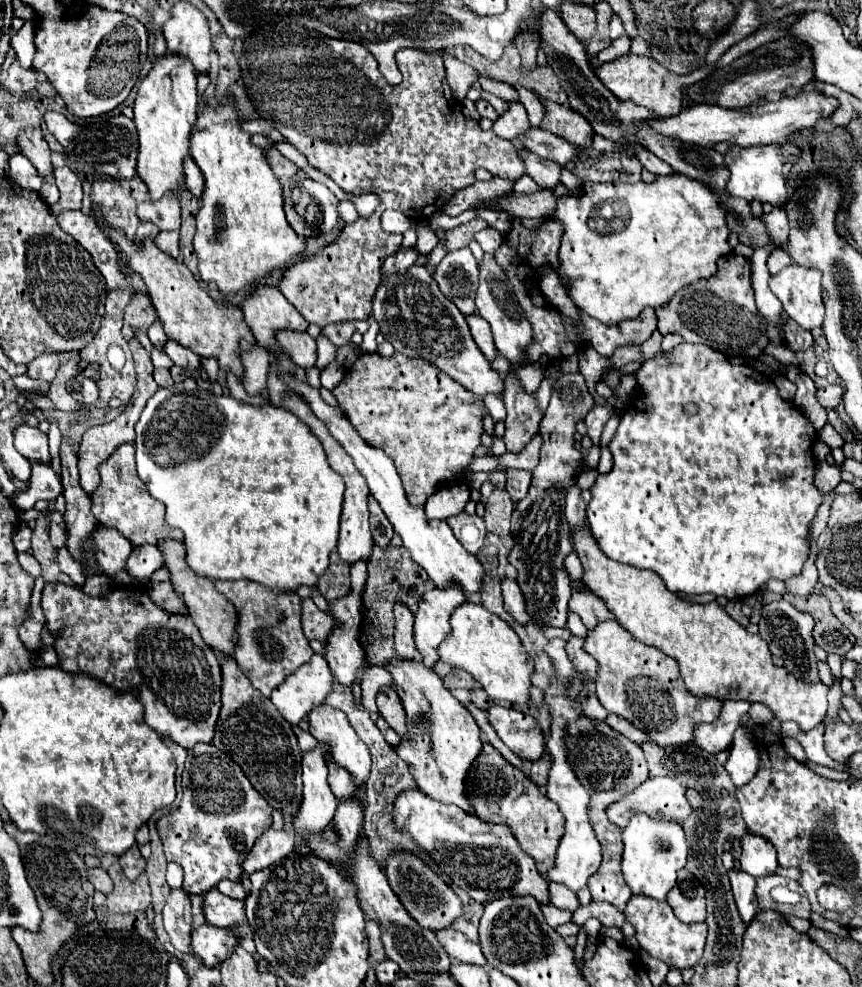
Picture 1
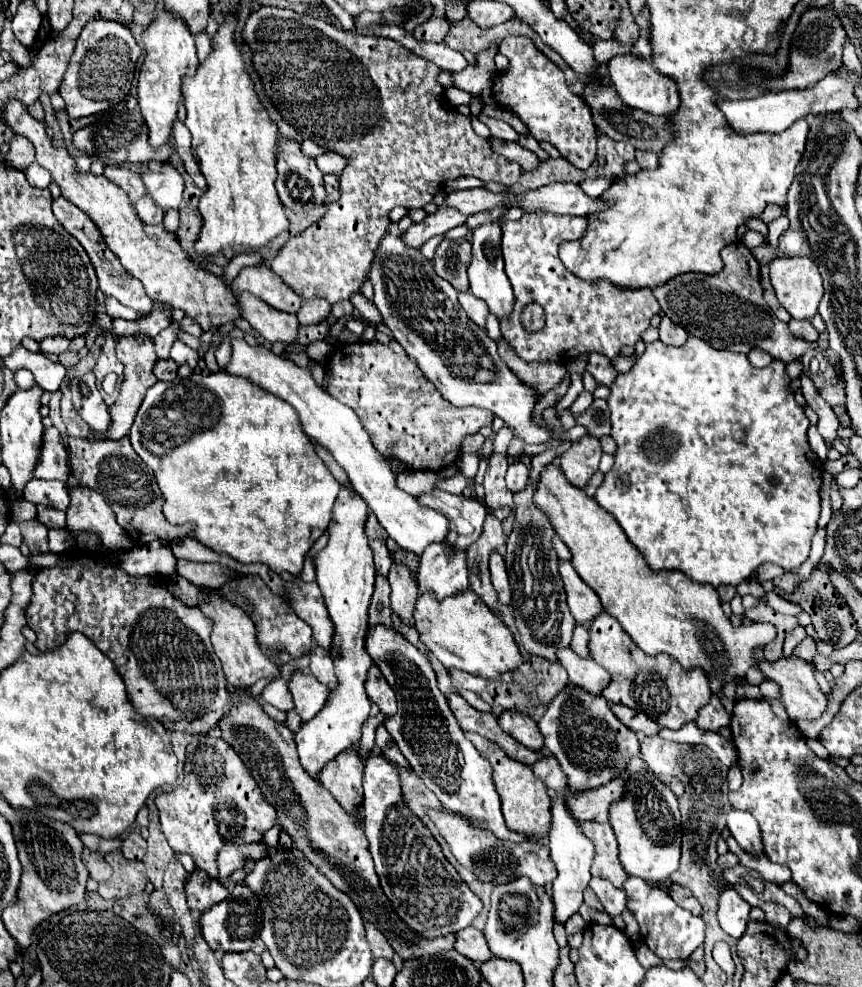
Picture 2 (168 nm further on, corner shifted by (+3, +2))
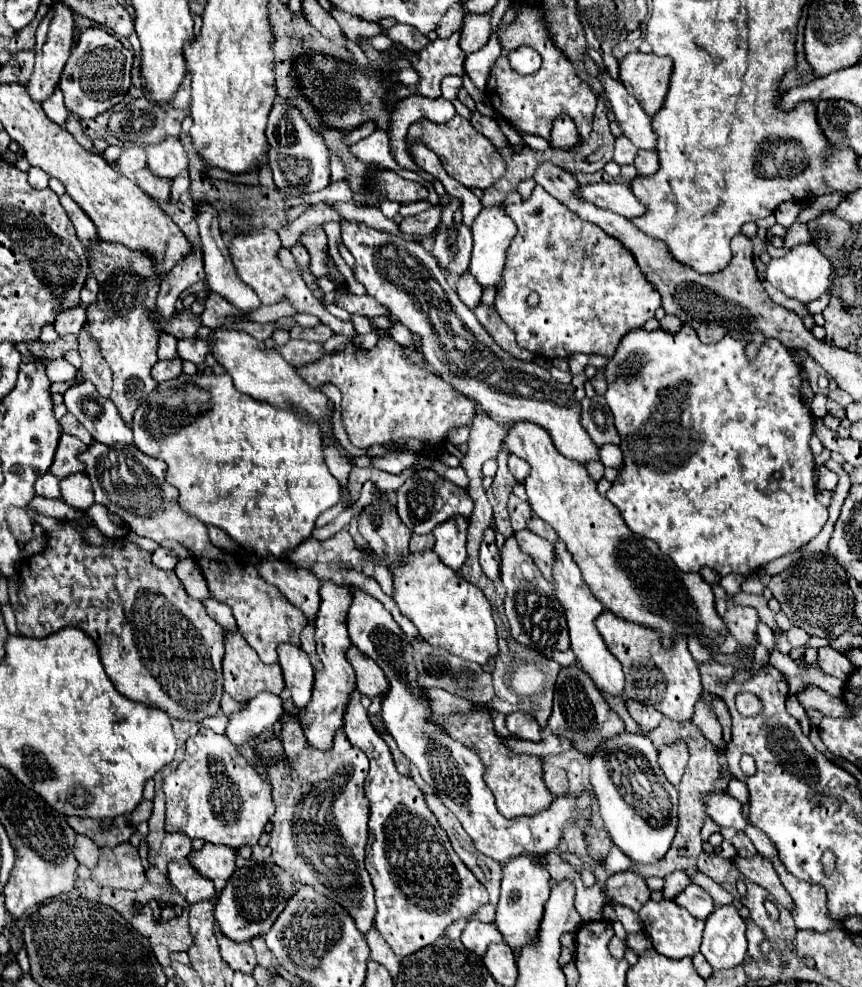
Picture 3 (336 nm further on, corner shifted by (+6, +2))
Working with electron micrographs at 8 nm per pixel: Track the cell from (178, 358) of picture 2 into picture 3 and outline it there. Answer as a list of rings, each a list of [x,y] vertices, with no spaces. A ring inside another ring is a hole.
[[[216,328],[210,332],[210,336],[206,340],[196,338],[196,336],[178,340],[178,352],[180,352],[182,360],[190,360],[194,364],[202,364],[206,354],[212,352],[216,362],[222,364],[226,368],[226,372],[232,376],[234,388],[252,398],[266,400],[280,408],[292,408],[298,412],[306,412],[316,422],[320,422],[320,418],[328,414],[326,394],[320,390],[308,388],[308,384],[304,384],[304,380],[300,380],[300,376],[296,376],[294,366],[290,366],[276,350],[268,350],[264,346],[264,342],[256,342],[256,338],[252,338],[244,330]]]

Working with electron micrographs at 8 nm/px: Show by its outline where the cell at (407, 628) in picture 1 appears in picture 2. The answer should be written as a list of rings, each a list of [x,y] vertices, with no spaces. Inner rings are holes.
[[[391,566],[389,572],[389,584],[391,584],[391,608],[399,616],[399,620],[413,628],[413,608],[417,600],[417,584],[411,578],[411,572],[403,566]]]

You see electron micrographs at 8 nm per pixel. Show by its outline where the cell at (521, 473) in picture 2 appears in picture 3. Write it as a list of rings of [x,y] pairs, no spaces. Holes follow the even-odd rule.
[[[510,454],[508,466],[510,466],[510,472],[516,476],[518,482],[524,482],[524,480],[526,480],[526,476],[528,476],[528,472],[530,472],[530,466],[528,466],[526,460],[522,460],[522,458]]]

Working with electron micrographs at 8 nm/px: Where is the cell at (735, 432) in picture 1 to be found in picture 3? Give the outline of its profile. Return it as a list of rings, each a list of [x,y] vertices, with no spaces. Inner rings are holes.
[[[682,324],[676,334],[666,332],[662,328],[658,330],[644,330],[634,328],[630,330],[622,342],[616,348],[616,354],[608,358],[608,364],[604,368],[608,392],[606,400],[614,414],[616,430],[622,438],[622,452],[624,452],[624,466],[620,470],[620,476],[614,480],[612,488],[608,490],[606,498],[620,510],[626,526],[640,536],[646,536],[654,540],[660,550],[670,556],[676,566],[682,572],[700,572],[700,568],[708,566],[716,570],[720,576],[726,576],[730,572],[738,572],[742,576],[748,576],[762,568],[764,564],[796,552],[804,544],[808,544],[826,524],[828,510],[816,500],[816,486],[814,486],[814,454],[810,450],[810,436],[812,436],[812,412],[806,406],[806,402],[800,396],[800,368],[790,354],[788,348],[780,344],[780,340],[764,340],[756,358],[746,358],[746,340],[736,340],[732,336],[724,336],[716,344],[702,344],[690,324]],[[774,472],[780,472],[782,478],[776,480]]]

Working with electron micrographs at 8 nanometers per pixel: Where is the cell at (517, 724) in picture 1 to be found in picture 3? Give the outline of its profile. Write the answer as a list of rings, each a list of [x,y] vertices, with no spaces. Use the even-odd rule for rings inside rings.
[[[514,712],[506,716],[506,726],[508,730],[522,740],[532,740],[532,742],[540,742],[540,726],[536,724],[536,720],[530,714],[524,712]]]

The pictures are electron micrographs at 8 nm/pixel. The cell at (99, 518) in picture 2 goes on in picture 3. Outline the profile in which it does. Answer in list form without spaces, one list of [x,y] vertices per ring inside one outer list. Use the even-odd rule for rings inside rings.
[[[76,472],[62,478],[60,492],[62,492],[62,500],[76,510],[88,510],[94,504],[92,484],[88,482],[88,476],[84,472]]]

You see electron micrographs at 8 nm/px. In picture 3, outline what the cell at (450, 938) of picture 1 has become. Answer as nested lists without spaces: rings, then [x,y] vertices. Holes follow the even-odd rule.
[[[476,918],[466,924],[460,940],[462,940],[462,944],[468,950],[476,952],[478,956],[482,956],[486,952],[488,944],[492,944],[492,942],[504,942],[504,938],[498,932],[496,924],[484,924],[484,922],[476,920]]]

